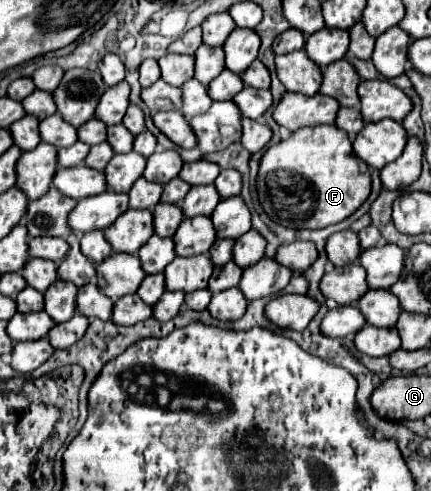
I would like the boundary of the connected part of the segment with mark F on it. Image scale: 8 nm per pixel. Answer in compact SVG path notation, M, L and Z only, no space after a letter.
M334 125L302 127L288 139L272 145L258 173L258 199L266 215L290 229L322 229L350 217L370 195L370 169L354 155L352 141Z

